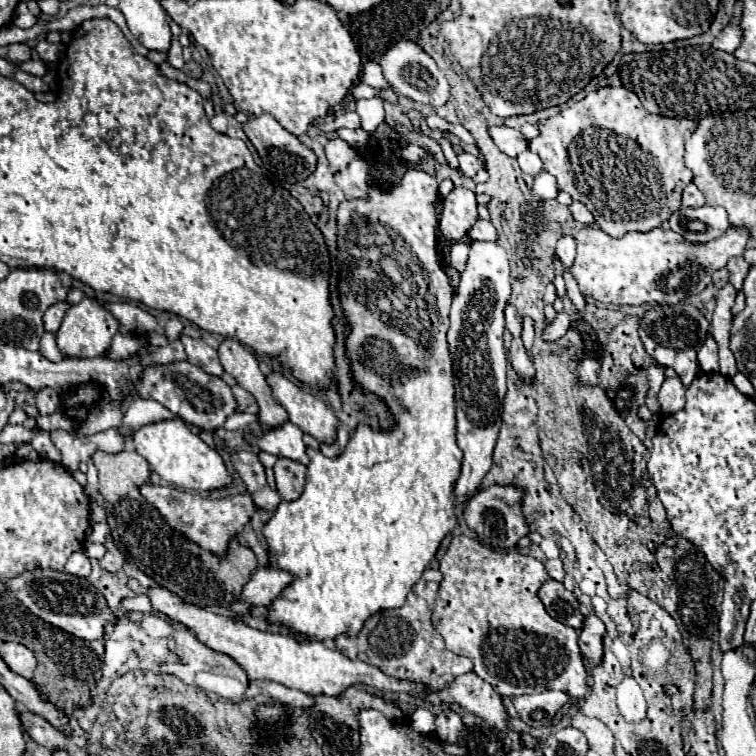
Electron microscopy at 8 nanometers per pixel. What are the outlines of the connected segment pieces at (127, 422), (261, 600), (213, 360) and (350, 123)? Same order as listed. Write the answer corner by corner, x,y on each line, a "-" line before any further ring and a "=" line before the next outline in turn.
135,399
129,409
125,411
123,419
121,419
121,427
125,425
131,431
141,429
143,425
149,423
157,423
157,421
165,421
165,419
179,419
177,415
173,415
169,409
165,409
163,405
159,405
157,401
143,401
143,399
=
259,569
243,585
239,601
265,607
283,591
283,585
287,585
287,581
291,581
289,573
273,571
273,569
=
183,335
181,343
185,347
187,361
191,361
193,365
199,365
209,375
215,375
215,377
223,375
223,367
219,363
217,351
213,347
209,347
203,339
191,339
191,337
=
345,111
341,117
319,126
320,129
339,129
340,127
359,127
359,115
355,111

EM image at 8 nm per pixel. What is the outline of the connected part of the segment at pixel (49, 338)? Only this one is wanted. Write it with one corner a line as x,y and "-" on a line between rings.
45,333
45,335
41,337
39,353
41,353
43,357
61,357
61,351
59,351
59,347
57,347
57,343
55,343
55,335
53,335
53,333

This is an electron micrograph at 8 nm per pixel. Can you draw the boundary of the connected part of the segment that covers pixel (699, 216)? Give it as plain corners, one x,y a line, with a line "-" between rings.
681,207
679,213
673,213
669,219
669,227
681,233
687,241
707,243
721,237
731,225
727,219
727,211
723,207

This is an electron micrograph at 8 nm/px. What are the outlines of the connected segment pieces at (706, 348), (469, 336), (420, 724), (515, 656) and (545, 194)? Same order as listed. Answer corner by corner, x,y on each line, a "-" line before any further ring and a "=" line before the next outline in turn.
707,337
703,347
697,353
699,365
705,373
717,373
719,371
719,361
717,361
717,343
713,337
=
473,241
469,261
461,273
451,303
451,327
447,331
449,353
453,359
455,403
457,403
457,445
463,451
461,473
453,485
457,499
469,499
479,491
479,485
491,469
491,455
501,427
501,411
505,399
505,369
507,357
503,349
505,319
503,309
511,295
509,259
499,243
=
419,707
413,715
411,715
411,727
417,731
417,733
423,733
423,735
433,735
433,731
435,731
435,717
433,717
433,713
431,711
427,711
427,709
423,709
423,707
=
455,535
439,561
439,571
443,573
443,579
433,607
433,625
445,639
445,647
469,657
475,665
475,673
489,681
499,695
517,697
559,689
569,697
579,699
587,693
587,673
575,629
553,619
537,595
539,587
549,579
541,561
521,553
499,553
481,545
477,539
=
541,171
535,175
535,181
533,181
533,193
539,195
541,199
555,199
559,189
557,189
557,181
551,173
547,171

